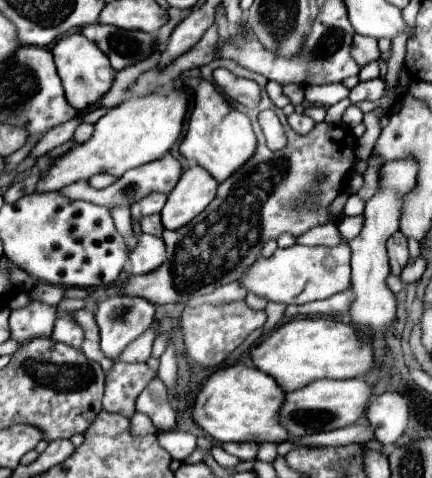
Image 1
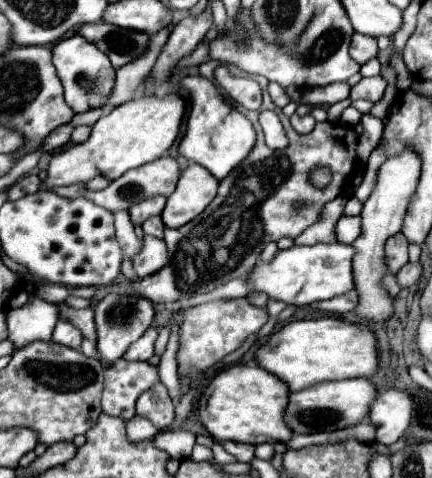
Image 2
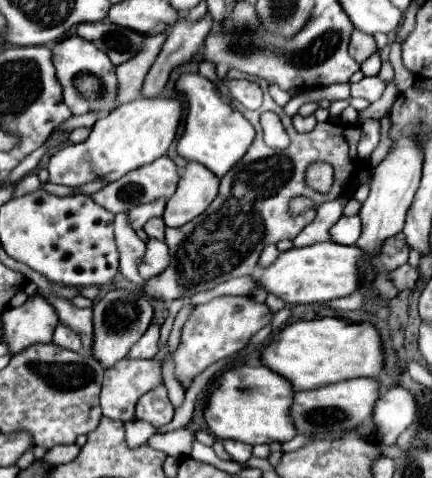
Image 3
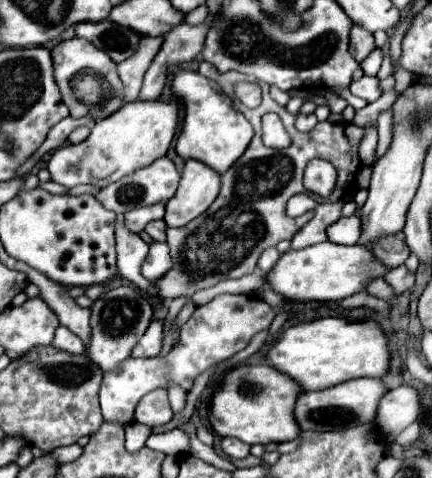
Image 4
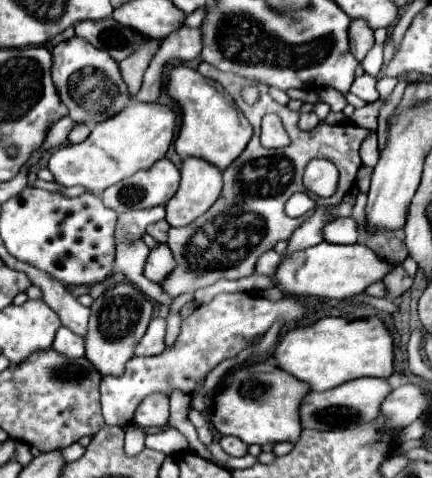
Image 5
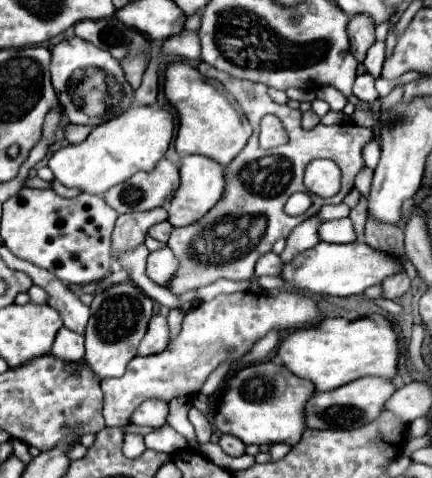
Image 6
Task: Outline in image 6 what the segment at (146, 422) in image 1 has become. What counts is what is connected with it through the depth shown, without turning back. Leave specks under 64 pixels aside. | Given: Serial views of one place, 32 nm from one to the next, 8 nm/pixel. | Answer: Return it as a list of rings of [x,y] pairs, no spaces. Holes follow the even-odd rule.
[[[126,434],[126,438],[124,438],[124,454],[128,458],[140,456],[144,450],[146,450],[146,446],[144,446],[144,436],[142,434]]]

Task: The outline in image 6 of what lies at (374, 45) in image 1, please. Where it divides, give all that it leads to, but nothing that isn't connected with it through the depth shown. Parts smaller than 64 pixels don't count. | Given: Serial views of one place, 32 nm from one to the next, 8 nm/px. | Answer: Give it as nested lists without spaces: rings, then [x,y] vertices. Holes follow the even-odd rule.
[[[352,16],[348,22],[350,52],[358,62],[364,60],[368,48],[374,44],[374,26],[368,16]]]

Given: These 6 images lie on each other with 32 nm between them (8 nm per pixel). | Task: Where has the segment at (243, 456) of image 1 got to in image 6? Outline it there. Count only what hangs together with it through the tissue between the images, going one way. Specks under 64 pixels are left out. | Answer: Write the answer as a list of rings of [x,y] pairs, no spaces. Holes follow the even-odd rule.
[[[222,434],[218,444],[222,446],[222,450],[224,450],[228,456],[242,456],[242,454],[246,452],[246,444],[242,444],[238,438],[228,436],[228,434]]]

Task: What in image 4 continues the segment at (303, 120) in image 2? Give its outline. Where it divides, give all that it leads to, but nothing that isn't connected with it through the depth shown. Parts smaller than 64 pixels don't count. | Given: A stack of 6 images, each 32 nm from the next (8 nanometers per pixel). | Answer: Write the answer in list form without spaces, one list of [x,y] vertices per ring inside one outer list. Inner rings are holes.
[[[298,114],[296,116],[296,128],[300,130],[300,132],[310,132],[314,126],[316,126],[316,116],[314,114],[308,114],[308,116],[304,116],[304,114]]]

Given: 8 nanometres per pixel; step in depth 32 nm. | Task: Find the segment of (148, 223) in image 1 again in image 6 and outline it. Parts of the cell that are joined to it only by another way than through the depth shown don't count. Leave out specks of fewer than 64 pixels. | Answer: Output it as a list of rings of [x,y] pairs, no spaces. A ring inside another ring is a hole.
[[[160,222],[160,224],[152,226],[152,228],[148,230],[148,234],[150,234],[152,238],[160,240],[160,242],[168,242],[168,234],[170,234],[170,230],[172,230],[170,222]]]

